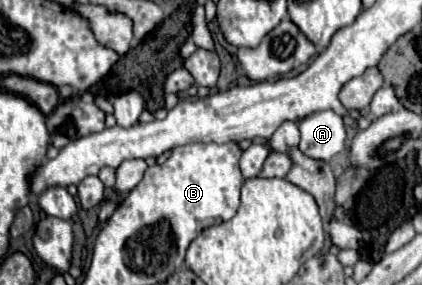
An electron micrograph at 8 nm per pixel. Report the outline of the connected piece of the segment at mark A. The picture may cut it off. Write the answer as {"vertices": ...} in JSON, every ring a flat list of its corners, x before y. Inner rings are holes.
{"vertices":[[332,109,312,113,300,123,300,145,298,149,320,161,332,161,346,149,346,127,338,113]]}

